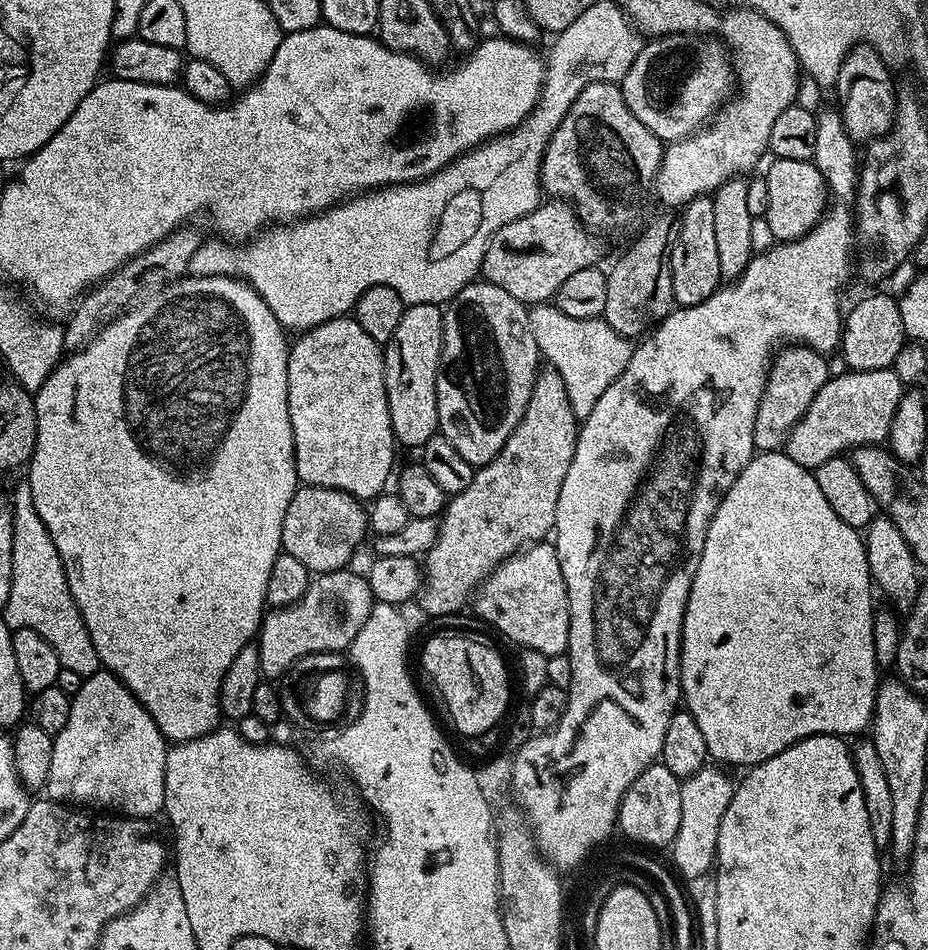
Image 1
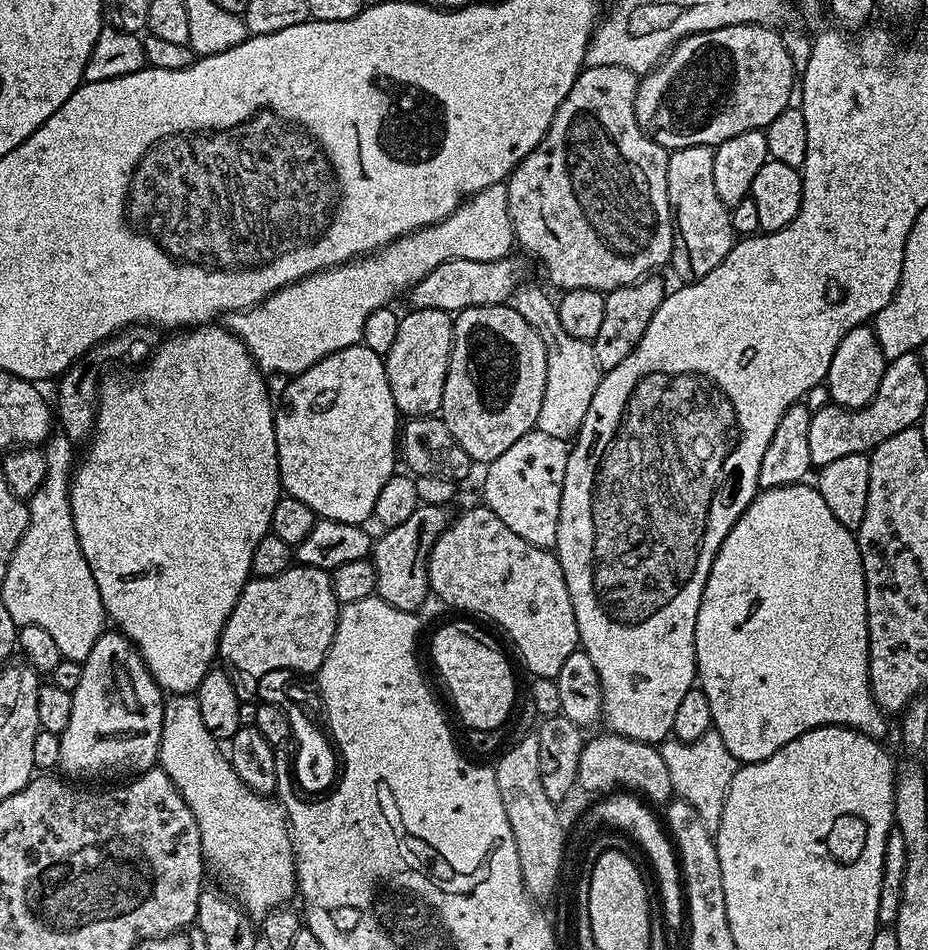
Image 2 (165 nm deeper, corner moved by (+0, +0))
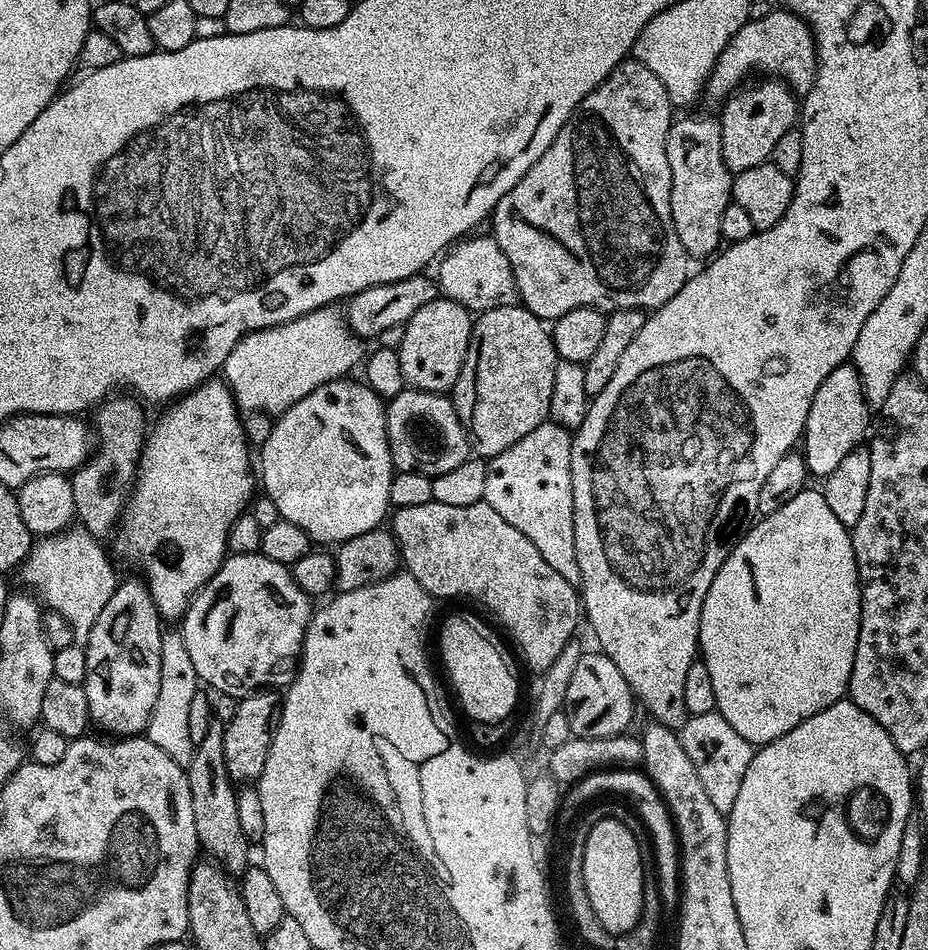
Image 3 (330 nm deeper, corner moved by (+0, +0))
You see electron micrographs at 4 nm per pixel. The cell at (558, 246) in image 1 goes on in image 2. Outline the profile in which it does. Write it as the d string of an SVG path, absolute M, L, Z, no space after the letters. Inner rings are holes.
M454 258L450 262L442 262L426 278L422 278L408 289L406 299L412 308L433 308L449 314L455 314L474 306L490 306L511 301L512 293L521 283L522 277L516 269L512 258L478 262L470 258Z

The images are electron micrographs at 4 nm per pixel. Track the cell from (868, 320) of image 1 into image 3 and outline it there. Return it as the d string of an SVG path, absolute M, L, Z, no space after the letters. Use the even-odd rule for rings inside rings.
M851 362L839 364L830 370L830 374L826 374L810 402L802 437L802 455L813 477L826 478L838 466L838 462L850 454L850 450L865 443L869 435L868 411L869 402L864 396L856 367Z

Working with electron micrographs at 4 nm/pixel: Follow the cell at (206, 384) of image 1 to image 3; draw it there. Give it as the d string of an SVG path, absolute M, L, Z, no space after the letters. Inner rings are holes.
M223 379L205 380L185 396L171 401L161 412L164 413L153 428L151 425L140 452L136 483L115 540L117 550L144 571L142 576L156 611L165 621L179 621L188 611L192 597L211 580L226 559L232 528L245 515L244 507L252 496L248 471L251 468L253 471L254 460L248 457L250 445L244 434L241 409Z

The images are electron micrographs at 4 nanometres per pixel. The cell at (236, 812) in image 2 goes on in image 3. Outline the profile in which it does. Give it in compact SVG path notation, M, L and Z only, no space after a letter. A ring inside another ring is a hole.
M162 631L162 654L160 655L160 689L158 690L158 702L152 711L152 717L146 729L146 735L158 750L163 750L167 756L174 758L174 762L187 766L192 761L194 751L194 736L192 740L192 703L196 700L196 671L194 662L190 662L190 650L186 650L186 642L181 631Z

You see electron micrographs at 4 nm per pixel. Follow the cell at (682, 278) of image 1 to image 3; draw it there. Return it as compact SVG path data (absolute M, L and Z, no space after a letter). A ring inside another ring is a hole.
M708 116L673 119L666 138L666 158L670 162L672 175L670 210L674 218L674 230L678 230L678 242L682 242L689 257L711 257L722 244L720 219L722 210L726 210L732 200L734 179L722 158L719 123Z

